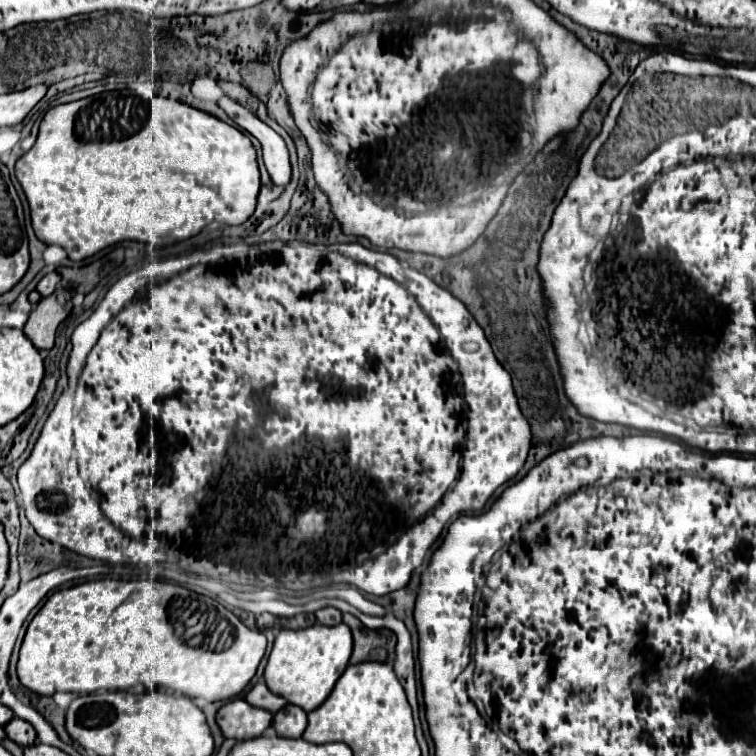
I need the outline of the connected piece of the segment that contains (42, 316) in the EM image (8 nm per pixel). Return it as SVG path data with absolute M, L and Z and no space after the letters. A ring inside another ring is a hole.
M59 287L47 299L41 299L25 323L25 335L37 349L51 349L55 345L55 331L59 323L71 313L71 293Z

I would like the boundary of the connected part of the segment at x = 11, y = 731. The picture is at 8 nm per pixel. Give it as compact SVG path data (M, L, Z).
M17 717L5 725L5 733L9 735L9 739L13 739L21 747L31 747L37 741L37 733L35 733L33 725L29 725L27 721L21 721Z

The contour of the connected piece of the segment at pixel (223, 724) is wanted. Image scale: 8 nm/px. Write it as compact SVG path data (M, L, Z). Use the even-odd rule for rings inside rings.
M233 699L217 713L217 723L225 737L237 741L261 735L273 721L273 713L249 705L245 699Z

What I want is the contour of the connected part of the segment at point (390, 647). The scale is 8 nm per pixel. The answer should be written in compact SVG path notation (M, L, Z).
M349 615L349 619L343 619L345 625L349 625L353 633L353 655L351 663L361 661L395 661L395 633L389 629L367 629L357 617Z

